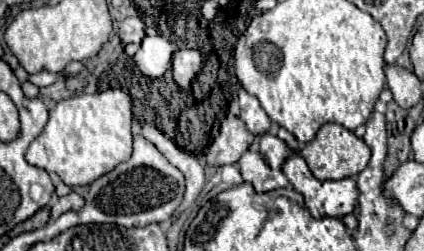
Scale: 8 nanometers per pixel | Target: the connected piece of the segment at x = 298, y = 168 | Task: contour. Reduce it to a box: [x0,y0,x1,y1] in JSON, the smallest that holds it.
[283,156,359,218]

